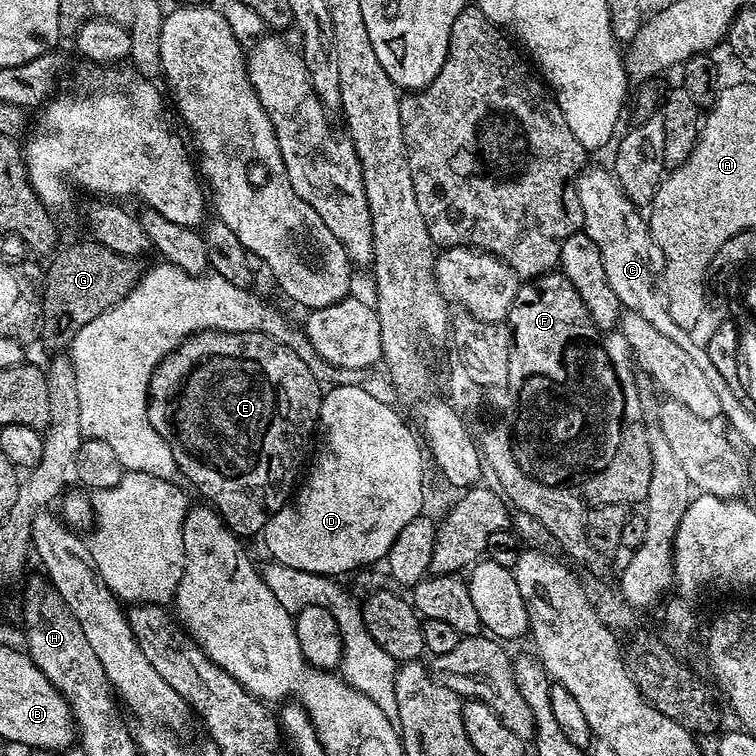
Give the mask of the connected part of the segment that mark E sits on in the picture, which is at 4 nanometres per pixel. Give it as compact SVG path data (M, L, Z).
M197 332L196 335L183 340L154 370L148 383L148 417L150 426L154 426L166 446L170 446L174 462L180 468L180 476L188 479L208 499L205 501L216 509L216 513L237 536L247 538L255 532L256 535L263 533L269 518L278 510L282 510L297 491L296 479L300 476L300 467L308 456L312 435L315 432L317 435L318 432L321 399L321 384L314 378L314 374L310 374L310 370L306 370L306 362L302 362L302 358L298 358L298 354L294 354L294 350L290 350L286 345L274 342L260 332Z

